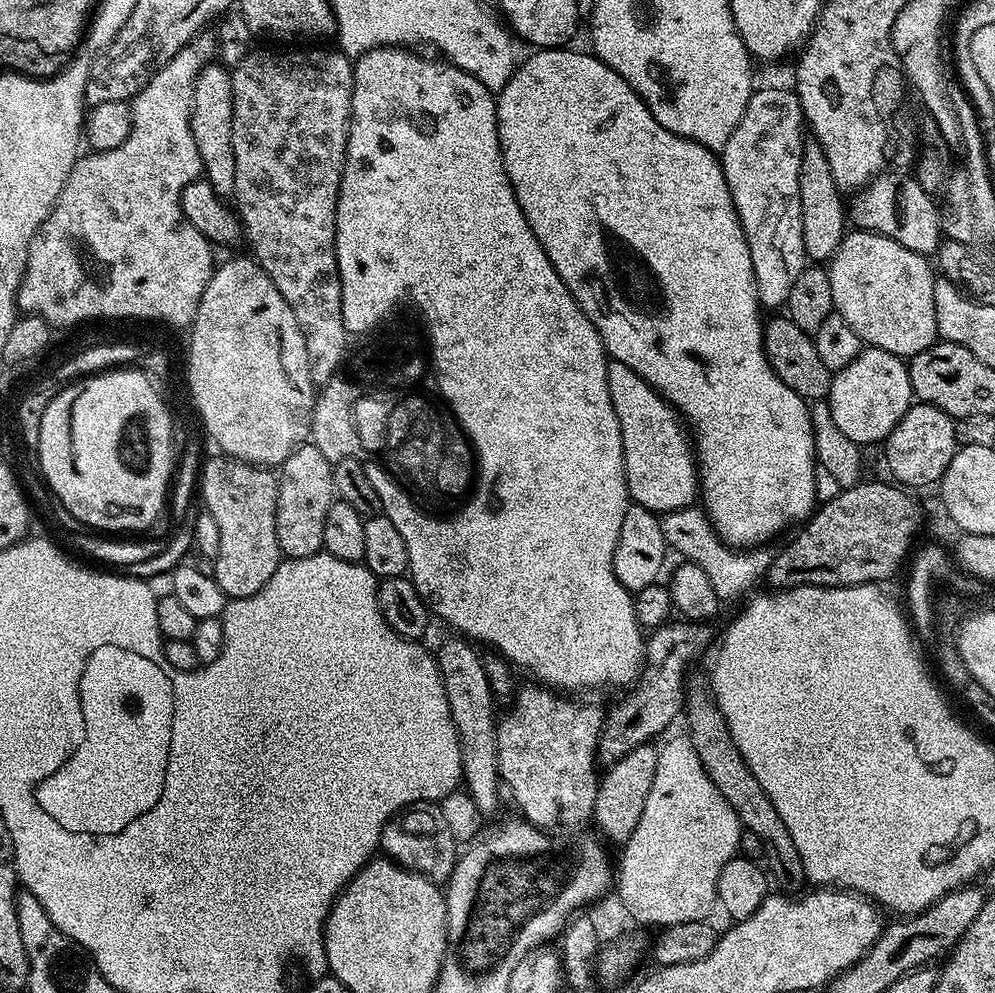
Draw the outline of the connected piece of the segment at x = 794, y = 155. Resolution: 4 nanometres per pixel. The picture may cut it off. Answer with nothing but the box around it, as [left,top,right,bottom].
[719,87,806,310]

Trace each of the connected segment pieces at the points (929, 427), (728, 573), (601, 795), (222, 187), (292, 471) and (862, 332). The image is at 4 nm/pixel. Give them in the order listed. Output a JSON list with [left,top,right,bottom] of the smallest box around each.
[[882,403,958,490],[660,506,773,598],[592,743,658,846],[192,62,234,198],[274,442,337,560],[828,229,937,358]]

